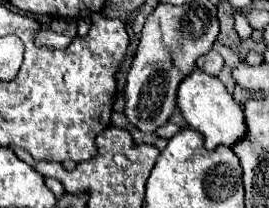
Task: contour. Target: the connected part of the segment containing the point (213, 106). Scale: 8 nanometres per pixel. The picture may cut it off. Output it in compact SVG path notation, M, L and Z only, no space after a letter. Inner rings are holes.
M195 68L179 84L177 106L183 114L183 118L187 120L187 124L203 136L203 146L207 146L207 150L215 150L217 146L231 148L231 146L235 146L235 142L239 142L243 138L243 134L247 130L241 104L237 104L233 100L233 96L227 92L227 88L219 80L215 80L215 76L205 74L199 68Z

